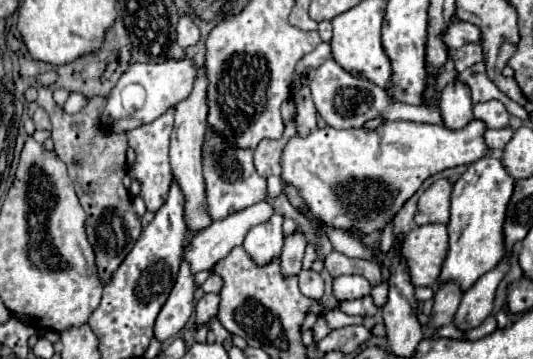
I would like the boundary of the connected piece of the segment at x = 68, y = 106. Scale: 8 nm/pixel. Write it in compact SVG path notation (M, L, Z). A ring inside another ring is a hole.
M72 92L70 98L68 98L66 104L64 104L64 110L66 110L68 114L76 114L76 112L80 112L80 110L86 106L86 102L88 102L88 98L86 98L84 94Z

